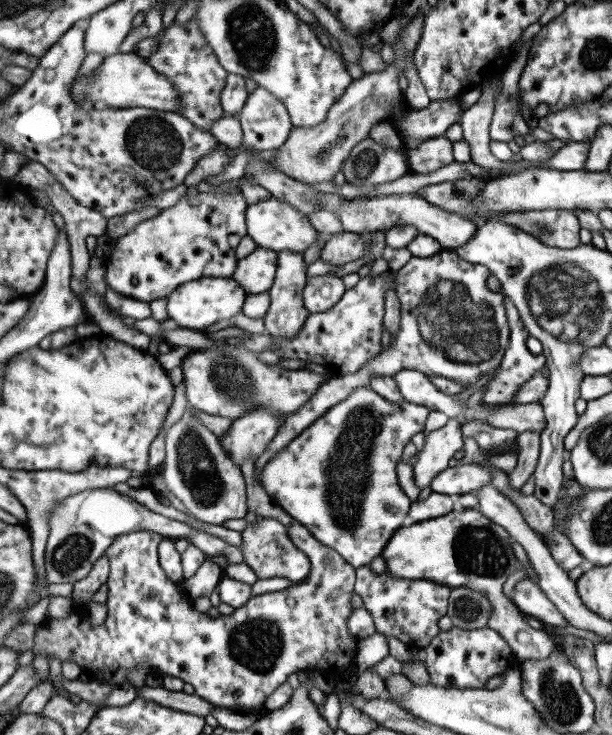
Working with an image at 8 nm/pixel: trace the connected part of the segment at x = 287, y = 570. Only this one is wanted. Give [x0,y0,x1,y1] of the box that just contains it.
[241,518,310,582]

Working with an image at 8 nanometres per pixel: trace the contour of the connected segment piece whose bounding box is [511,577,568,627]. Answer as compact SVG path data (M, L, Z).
M528 577L517 581L512 591L511 602L521 614L537 618L544 624L550 624L553 627L568 625L556 606Z

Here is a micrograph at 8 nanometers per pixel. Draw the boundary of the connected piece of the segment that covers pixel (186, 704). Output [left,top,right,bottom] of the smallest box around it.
[139,685,217,718]

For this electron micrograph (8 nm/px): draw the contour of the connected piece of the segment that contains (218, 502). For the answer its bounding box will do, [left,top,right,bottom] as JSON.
[161,404,245,525]

